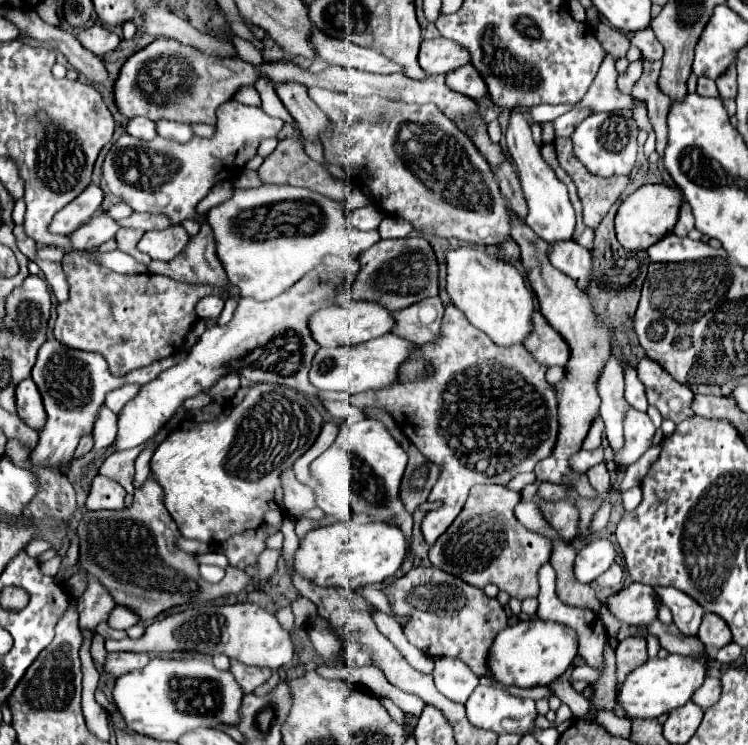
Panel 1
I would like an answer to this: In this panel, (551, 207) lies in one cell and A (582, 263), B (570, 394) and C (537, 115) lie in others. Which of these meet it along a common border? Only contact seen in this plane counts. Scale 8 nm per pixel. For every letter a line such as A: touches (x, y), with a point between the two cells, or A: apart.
A: touches (559, 240)
B: touches (535, 232)
C: touches (527, 115)

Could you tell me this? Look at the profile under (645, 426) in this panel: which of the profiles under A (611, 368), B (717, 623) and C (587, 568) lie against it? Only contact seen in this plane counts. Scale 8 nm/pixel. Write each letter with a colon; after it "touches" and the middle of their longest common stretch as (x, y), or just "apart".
A: touches (623, 430)
B: apart
C: apart

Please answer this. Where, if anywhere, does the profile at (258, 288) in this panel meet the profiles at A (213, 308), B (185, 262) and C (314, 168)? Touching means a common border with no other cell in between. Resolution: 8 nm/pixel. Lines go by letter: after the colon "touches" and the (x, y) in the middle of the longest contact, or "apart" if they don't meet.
A: apart
B: touches (215, 251)
C: touches (312, 190)

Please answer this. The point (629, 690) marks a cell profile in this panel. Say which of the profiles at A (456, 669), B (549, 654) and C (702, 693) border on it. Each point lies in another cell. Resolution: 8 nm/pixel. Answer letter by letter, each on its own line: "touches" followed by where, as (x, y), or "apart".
A: apart
B: apart
C: touches (698, 687)

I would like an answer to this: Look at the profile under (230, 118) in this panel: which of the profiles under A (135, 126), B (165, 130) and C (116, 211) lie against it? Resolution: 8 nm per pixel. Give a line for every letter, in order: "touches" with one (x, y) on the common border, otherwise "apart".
A: touches (139, 138)
B: touches (175, 140)
C: touches (127, 203)

